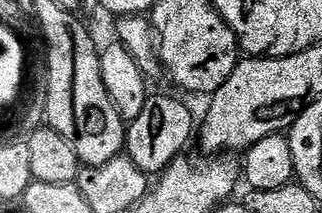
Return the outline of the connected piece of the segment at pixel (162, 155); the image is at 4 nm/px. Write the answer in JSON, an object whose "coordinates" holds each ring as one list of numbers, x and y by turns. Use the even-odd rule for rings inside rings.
{"coordinates":[[155,93,149,96,143,112,128,123,125,132,124,153,144,174,160,176,177,158,186,153,185,145,195,138,193,114,177,98,164,98]]}

